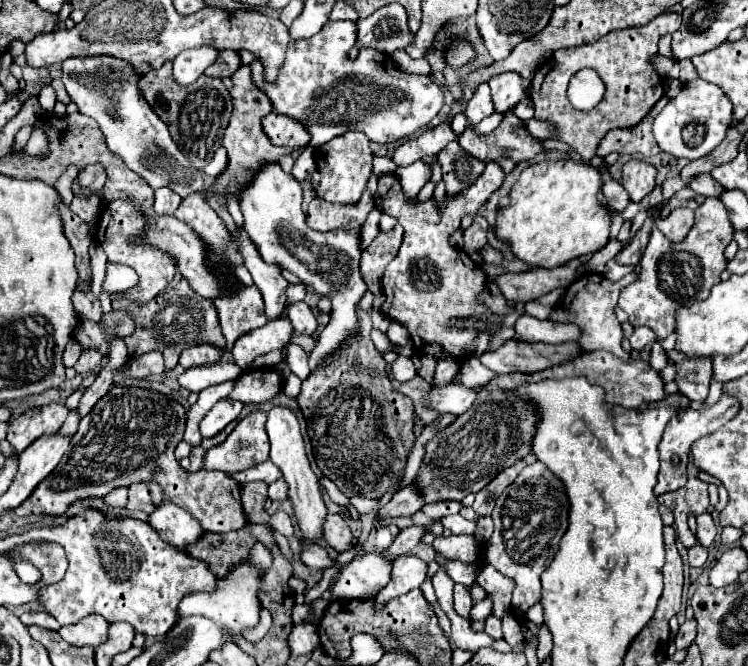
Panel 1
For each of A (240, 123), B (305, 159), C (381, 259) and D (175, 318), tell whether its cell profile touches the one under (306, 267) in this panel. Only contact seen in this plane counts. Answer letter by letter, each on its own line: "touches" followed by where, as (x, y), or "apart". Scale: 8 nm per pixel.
A: touches (254, 176)
B: touches (295, 177)
C: touches (360, 272)
D: apart

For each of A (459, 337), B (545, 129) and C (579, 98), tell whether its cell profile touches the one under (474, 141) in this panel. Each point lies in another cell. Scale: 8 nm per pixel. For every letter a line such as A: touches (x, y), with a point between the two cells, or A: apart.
A: touches (499, 164)
B: touches (530, 133)
C: apart

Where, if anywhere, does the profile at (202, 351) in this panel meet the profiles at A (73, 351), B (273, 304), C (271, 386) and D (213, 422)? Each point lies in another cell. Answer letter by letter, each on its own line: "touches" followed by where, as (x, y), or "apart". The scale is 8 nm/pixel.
A: apart
B: apart
C: apart
D: apart

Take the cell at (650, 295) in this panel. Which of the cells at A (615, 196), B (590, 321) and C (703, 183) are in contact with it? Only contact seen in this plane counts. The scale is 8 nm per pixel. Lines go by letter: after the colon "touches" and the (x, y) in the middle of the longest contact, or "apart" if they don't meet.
A: apart
B: touches (626, 286)
C: touches (712, 197)

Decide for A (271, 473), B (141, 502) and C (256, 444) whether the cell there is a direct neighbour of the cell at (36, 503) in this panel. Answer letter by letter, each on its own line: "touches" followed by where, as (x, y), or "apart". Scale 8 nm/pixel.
A: touches (235, 478)
B: touches (138, 482)
C: touches (216, 470)

